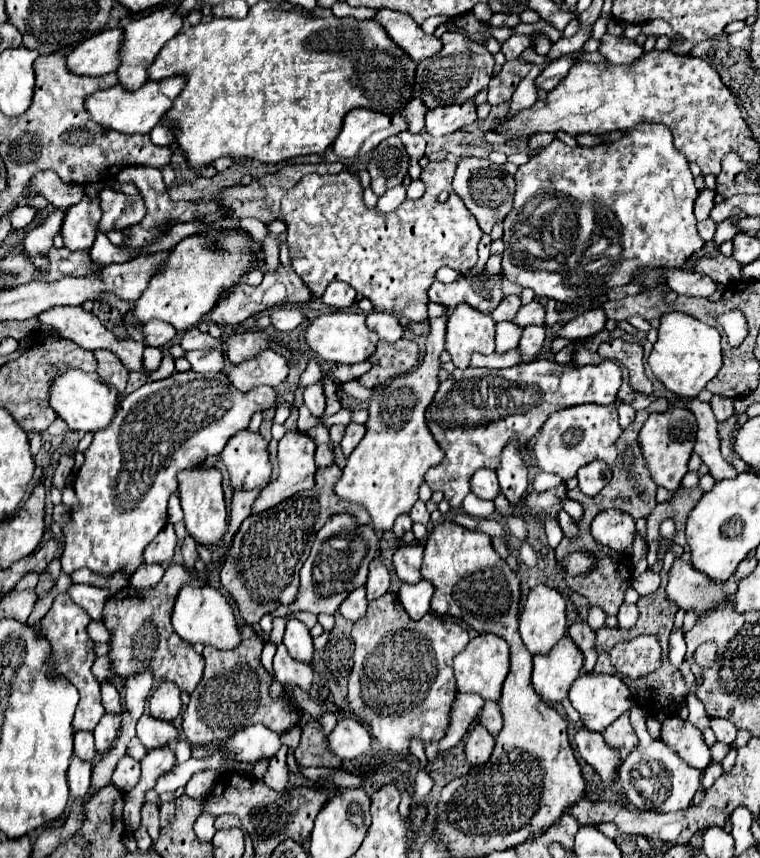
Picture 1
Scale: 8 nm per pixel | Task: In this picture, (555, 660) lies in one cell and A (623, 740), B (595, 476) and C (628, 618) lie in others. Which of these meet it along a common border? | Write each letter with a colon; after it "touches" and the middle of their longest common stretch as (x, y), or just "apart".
A: apart
B: apart
C: apart

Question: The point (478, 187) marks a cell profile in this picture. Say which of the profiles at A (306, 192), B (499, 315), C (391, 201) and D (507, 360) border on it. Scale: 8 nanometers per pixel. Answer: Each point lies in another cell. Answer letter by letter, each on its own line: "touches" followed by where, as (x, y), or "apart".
A: touches (463, 201)
B: apart
C: apart
D: apart

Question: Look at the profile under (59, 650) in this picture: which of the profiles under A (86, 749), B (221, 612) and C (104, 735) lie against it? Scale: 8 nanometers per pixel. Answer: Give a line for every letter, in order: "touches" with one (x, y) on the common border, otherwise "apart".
A: touches (83, 731)
B: apart
C: touches (98, 721)

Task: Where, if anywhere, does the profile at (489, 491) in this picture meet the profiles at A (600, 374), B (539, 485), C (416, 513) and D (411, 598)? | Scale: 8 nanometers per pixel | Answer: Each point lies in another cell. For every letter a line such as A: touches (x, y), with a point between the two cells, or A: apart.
A: touches (476, 471)
B: apart
C: apart
D: apart

